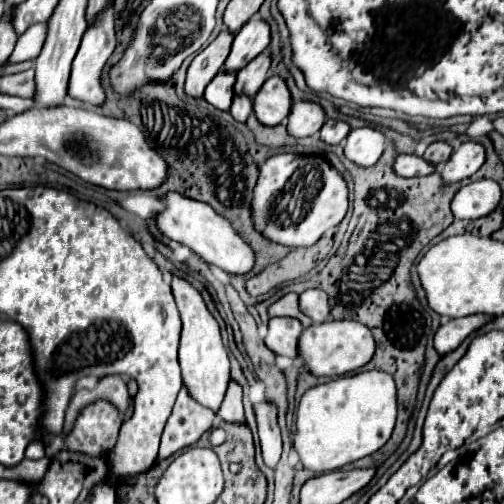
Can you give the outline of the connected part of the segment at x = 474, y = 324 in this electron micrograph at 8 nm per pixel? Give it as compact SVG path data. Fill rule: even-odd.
M468 315L468 317L460 317L460 319L450 319L448 323L440 325L436 335L434 335L434 349L440 355L446 355L450 351L454 351L472 331L476 331L478 327L482 327L490 317L486 315Z

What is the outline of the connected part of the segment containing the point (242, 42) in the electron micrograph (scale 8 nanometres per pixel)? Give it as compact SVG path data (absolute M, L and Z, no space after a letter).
M260 15L250 17L250 21L234 35L232 51L224 63L224 73L238 73L248 61L258 57L270 43L270 27L260 19Z

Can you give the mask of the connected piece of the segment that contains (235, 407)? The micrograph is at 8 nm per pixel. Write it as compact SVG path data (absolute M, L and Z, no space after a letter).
M230 381L224 403L222 403L218 415L228 423L246 423L244 407L242 407L242 387L238 383Z

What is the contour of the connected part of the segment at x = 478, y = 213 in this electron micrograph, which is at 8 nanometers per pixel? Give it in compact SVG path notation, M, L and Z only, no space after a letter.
M490 179L474 181L458 189L452 199L454 219L478 219L496 209L500 201L500 185Z

